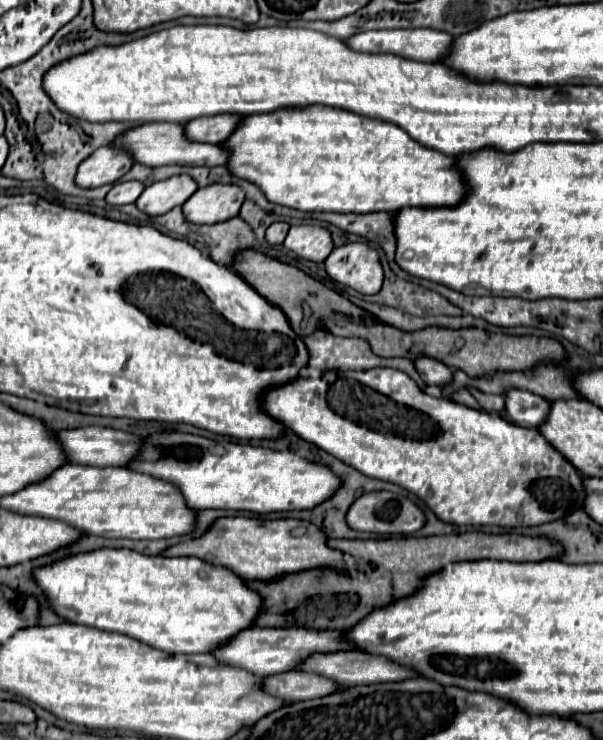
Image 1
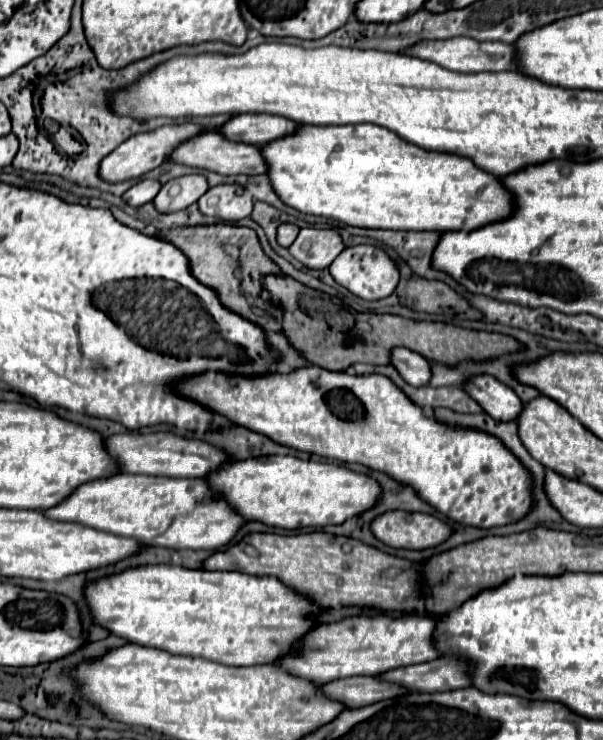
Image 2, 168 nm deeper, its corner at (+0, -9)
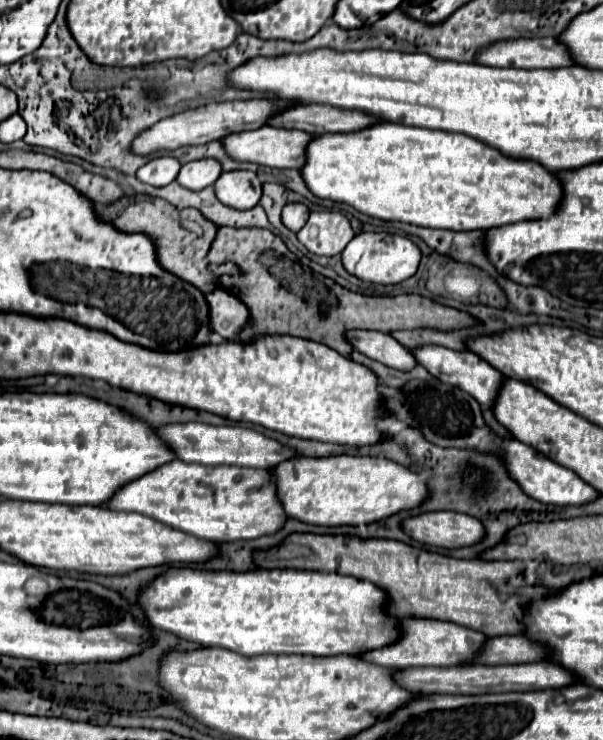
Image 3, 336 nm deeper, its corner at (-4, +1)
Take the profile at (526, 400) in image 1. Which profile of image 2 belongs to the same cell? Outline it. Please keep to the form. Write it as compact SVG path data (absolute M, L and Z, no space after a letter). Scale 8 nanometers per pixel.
M490 375L474 377L470 383L466 383L464 389L496 421L516 421L516 415L524 409L524 403L514 393L514 389Z

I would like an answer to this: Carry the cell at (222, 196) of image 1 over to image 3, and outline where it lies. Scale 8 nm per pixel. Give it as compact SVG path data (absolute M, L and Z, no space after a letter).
M254 171L222 173L214 187L218 199L232 209L252 209L262 197L262 183Z

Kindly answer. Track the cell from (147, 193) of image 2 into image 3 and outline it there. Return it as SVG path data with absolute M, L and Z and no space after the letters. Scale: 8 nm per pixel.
M164 155L164 157L156 157L156 159L148 161L146 165L142 165L138 169L136 177L148 185L162 187L176 179L176 175L180 173L180 167L182 167L182 163L176 157Z

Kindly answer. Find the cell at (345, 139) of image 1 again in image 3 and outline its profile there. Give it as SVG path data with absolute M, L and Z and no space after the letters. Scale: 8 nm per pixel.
M390 121L378 123L378 125L362 129L362 131L354 131L354 133L326 133L326 135L316 137L314 141L310 141L310 145L306 149L306 165L302 167L302 175L304 175L304 181L308 183L310 191L316 197L348 203L354 209L358 209L360 213L366 213L366 215L382 219L382 221L402 221L402 223L412 223L418 227L450 229L450 231L488 231L488 229L512 225L518 221L536 221L542 217L550 217L554 213L554 209L558 209L562 195L564 195L560 179L554 173L546 173L546 169L542 169L542 165L534 165L534 161L506 161L506 157L502 157L500 153L494 153L494 149L486 149L486 145L482 145L482 141L474 141L472 137L462 137L460 133L438 133L432 129L410 129L404 125L390 125Z

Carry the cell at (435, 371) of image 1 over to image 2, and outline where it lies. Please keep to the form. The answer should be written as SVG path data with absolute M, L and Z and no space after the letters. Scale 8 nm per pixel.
M398 347L392 351L392 365L398 369L398 373L406 379L406 383L414 385L414 387L424 387L430 383L432 377L432 367L430 363L404 347Z

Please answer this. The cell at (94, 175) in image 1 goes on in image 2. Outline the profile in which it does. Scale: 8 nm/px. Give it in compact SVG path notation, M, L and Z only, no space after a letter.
M182 123L182 125L164 125L164 127L156 129L156 131L134 135L134 137L126 139L120 147L116 147L110 155L106 155L102 159L98 175L100 175L100 179L108 179L108 183L122 183L122 181L128 181L128 179L138 179L144 173L158 167L160 163L164 163L168 153L174 149L176 143L182 143L182 141L186 141L186 139L198 135L198 133L200 133L198 125Z

